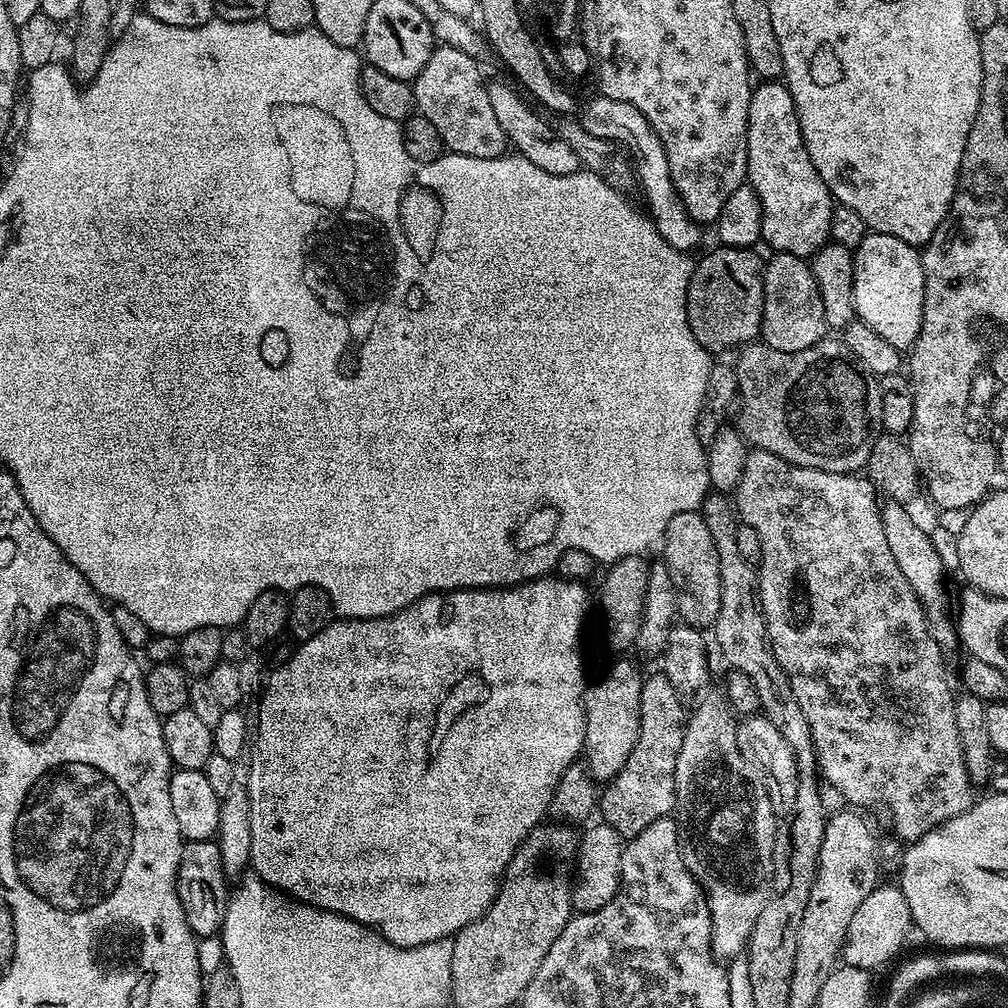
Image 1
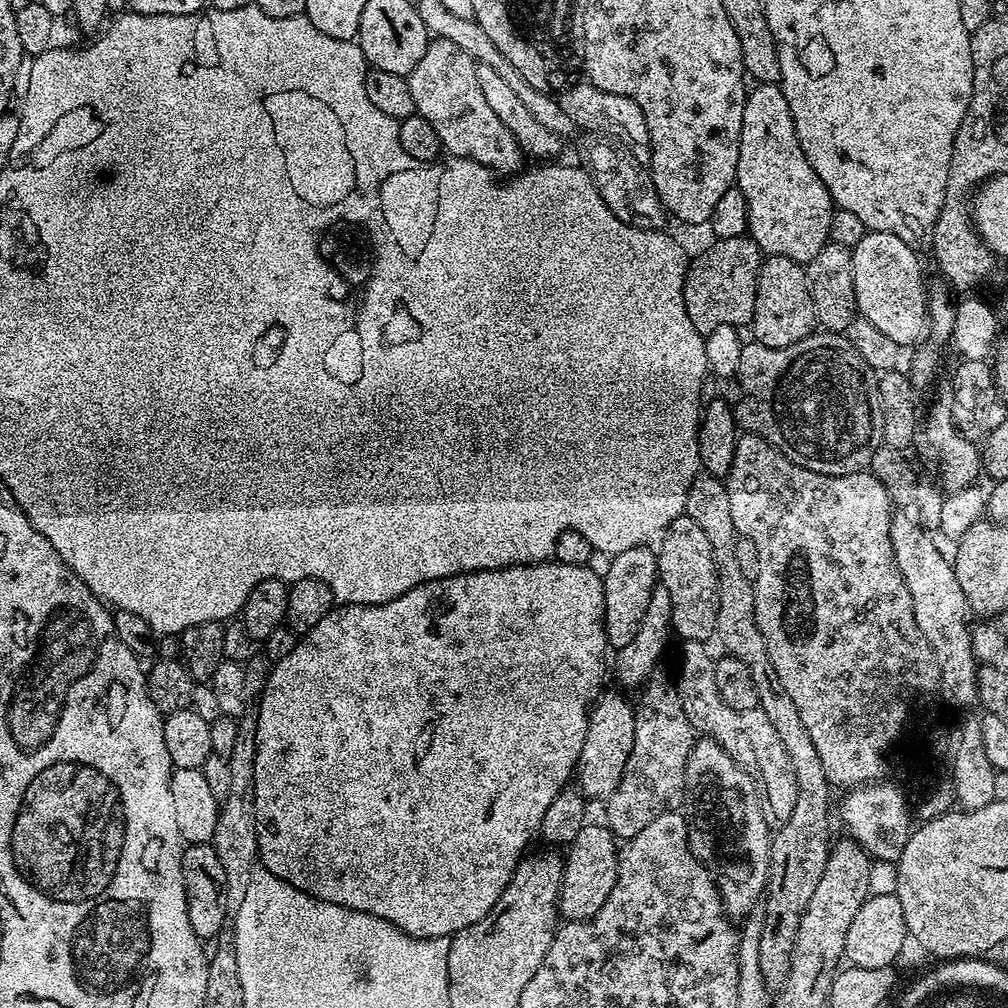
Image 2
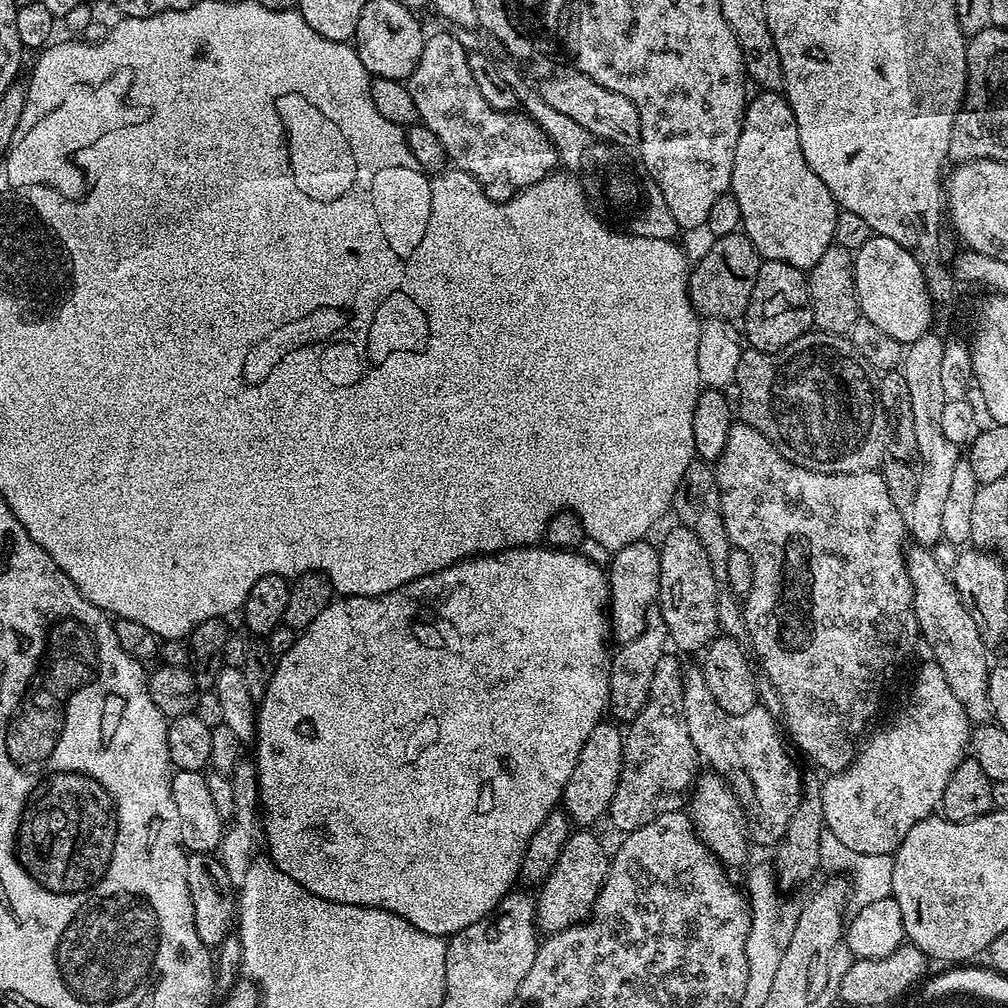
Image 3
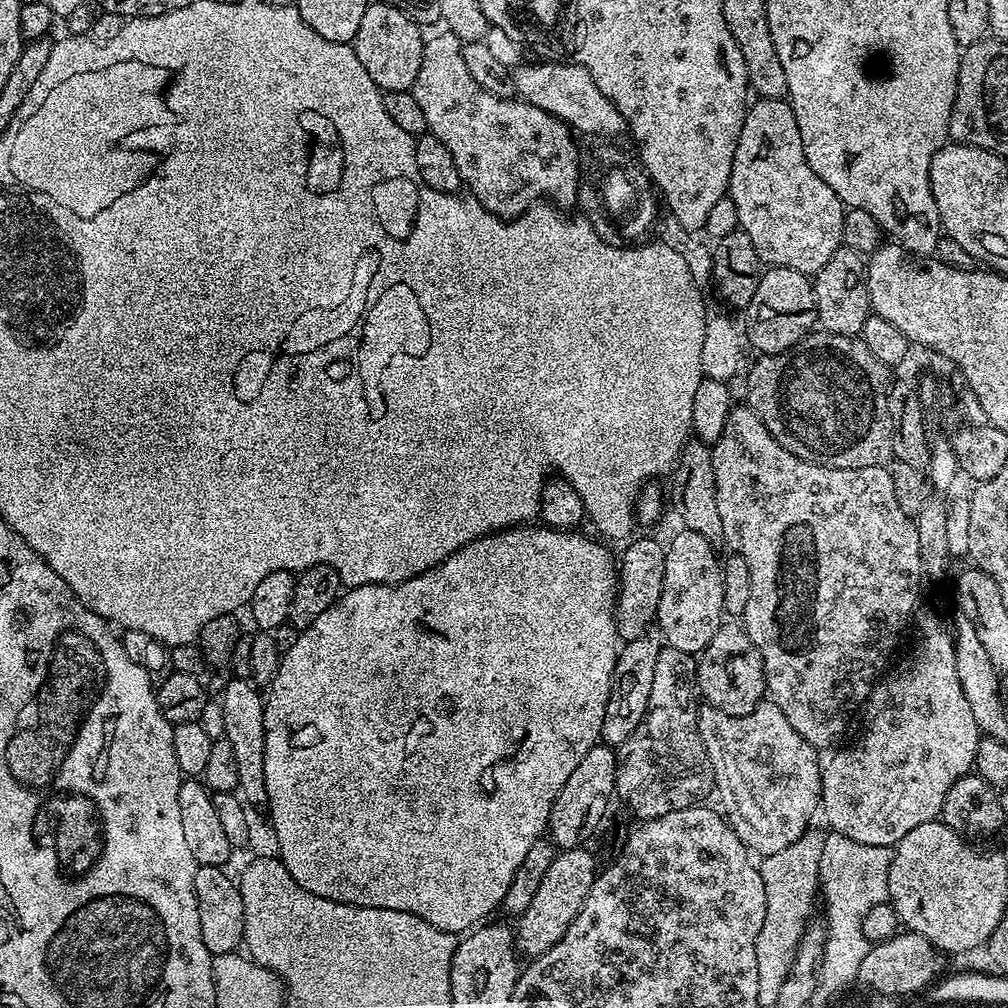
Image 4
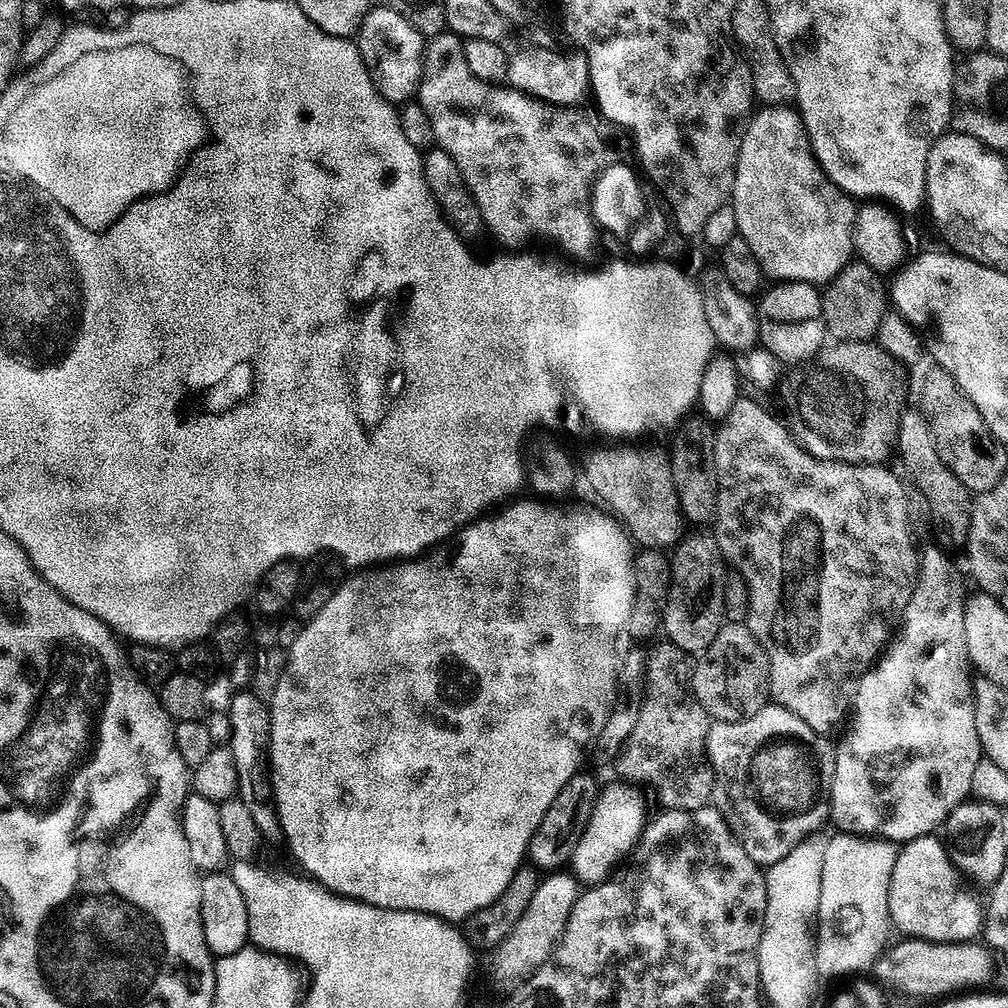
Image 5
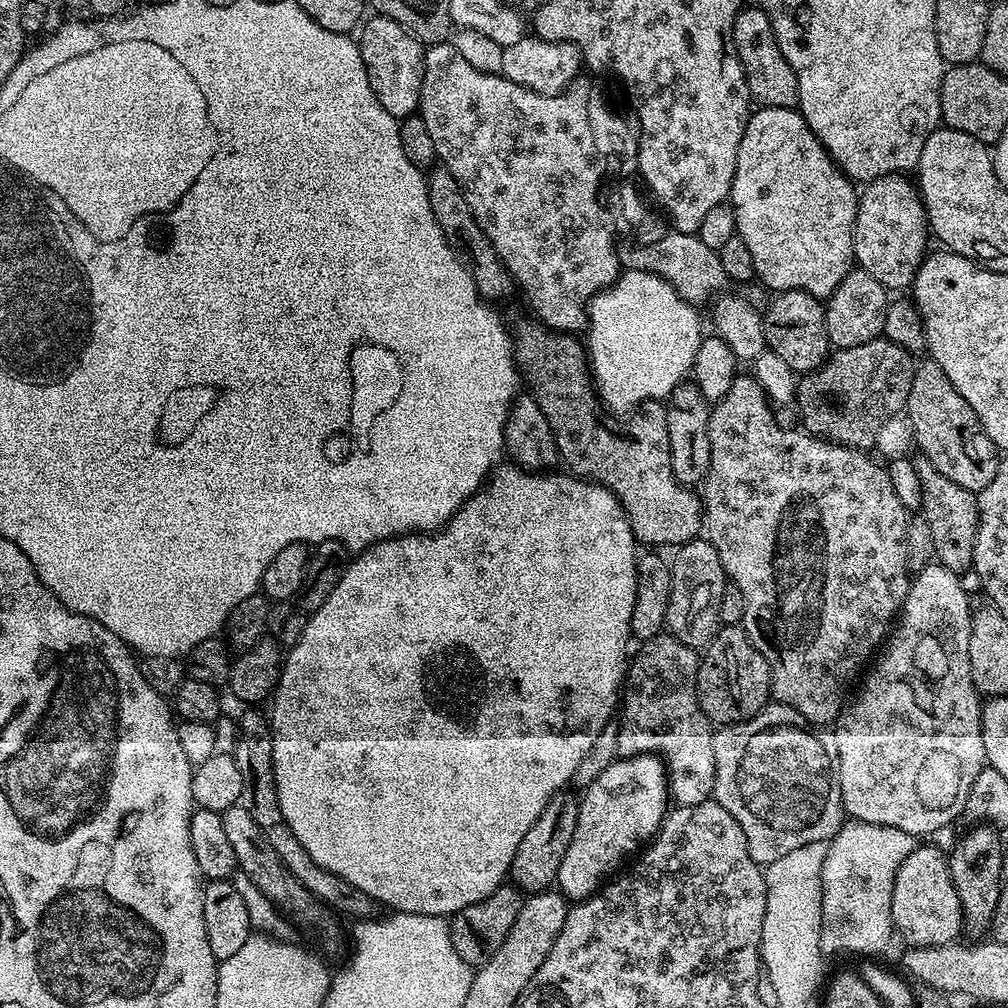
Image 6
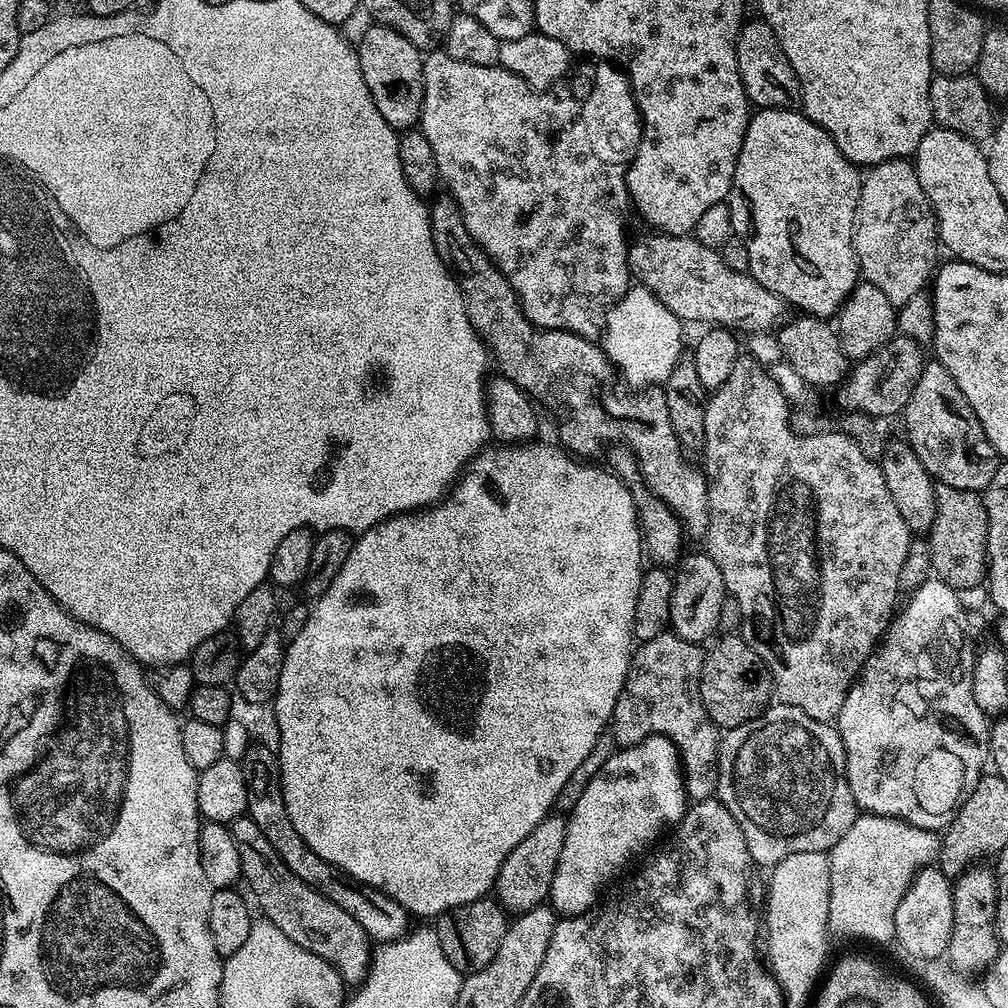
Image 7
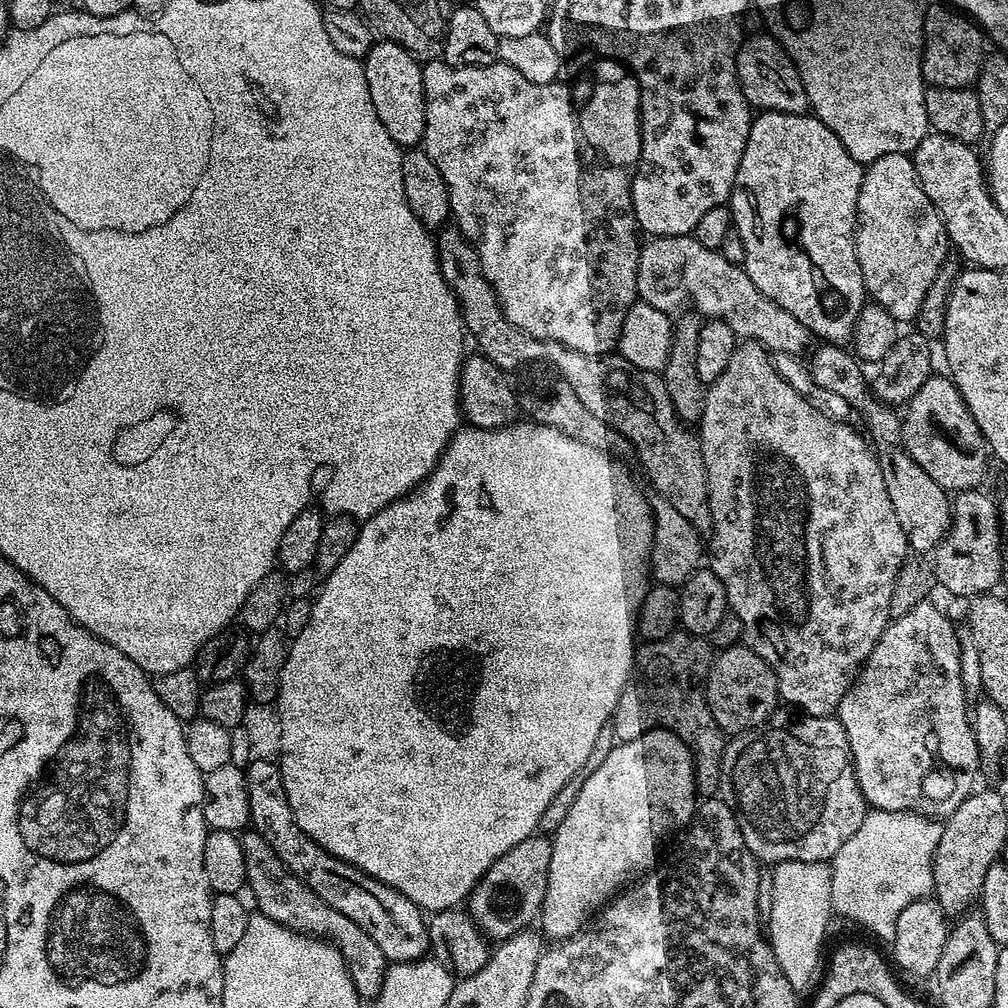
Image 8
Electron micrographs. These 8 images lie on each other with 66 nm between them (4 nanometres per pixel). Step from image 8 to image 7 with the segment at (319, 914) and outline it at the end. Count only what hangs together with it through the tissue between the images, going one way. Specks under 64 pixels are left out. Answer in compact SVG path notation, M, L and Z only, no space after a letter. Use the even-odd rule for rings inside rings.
M243 815L232 821L231 825L234 846L238 849L238 862L240 863L240 874L243 883L248 883L252 891L251 899L256 899L255 907L261 908L263 919L270 921L290 942L310 950L310 954L318 954L344 980L345 985L350 988L359 987L368 976L369 966L372 961L372 939L368 936L362 926L342 906L334 906L330 898L318 894L270 846L266 834L254 823L254 818Z

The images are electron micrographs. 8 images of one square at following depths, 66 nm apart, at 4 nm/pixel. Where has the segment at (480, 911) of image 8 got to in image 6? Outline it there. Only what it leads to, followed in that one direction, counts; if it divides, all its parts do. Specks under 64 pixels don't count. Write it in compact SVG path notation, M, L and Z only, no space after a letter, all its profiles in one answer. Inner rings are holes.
M561 790L546 802L546 810L538 814L538 822L526 830L526 838L518 842L518 850L514 854L514 862L510 880L515 887L525 894L549 891L556 884L558 866L562 866L562 858L566 850L570 850L570 842L574 838L574 828L578 826L580 801L572 790Z

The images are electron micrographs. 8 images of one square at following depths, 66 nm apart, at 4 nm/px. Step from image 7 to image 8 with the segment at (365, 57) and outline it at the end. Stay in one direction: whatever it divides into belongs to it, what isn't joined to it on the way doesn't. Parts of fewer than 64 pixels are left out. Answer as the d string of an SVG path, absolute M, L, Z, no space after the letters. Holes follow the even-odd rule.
M377 39L362 60L368 93L372 99L374 110L378 114L378 122L386 126L386 134L402 150L411 150L423 141L424 127L426 126L426 102L424 101L424 70L421 61L412 56L402 46L393 40Z

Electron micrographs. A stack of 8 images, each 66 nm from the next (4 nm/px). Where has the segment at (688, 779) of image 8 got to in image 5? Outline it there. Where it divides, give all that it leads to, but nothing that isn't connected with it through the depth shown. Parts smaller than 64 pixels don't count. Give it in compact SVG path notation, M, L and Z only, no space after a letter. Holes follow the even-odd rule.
M631 782L615 783L608 784L605 788L603 785L599 789L590 822L578 846L574 846L570 870L584 886L601 884L617 871L626 854L631 853L633 846L640 841L644 826L650 819L650 811L648 812L647 806L644 805L644 796L640 793L643 791Z

